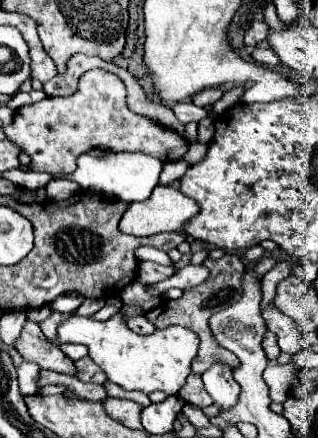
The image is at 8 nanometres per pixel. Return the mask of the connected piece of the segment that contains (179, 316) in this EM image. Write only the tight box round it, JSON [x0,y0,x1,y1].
[145,254,245,374]

